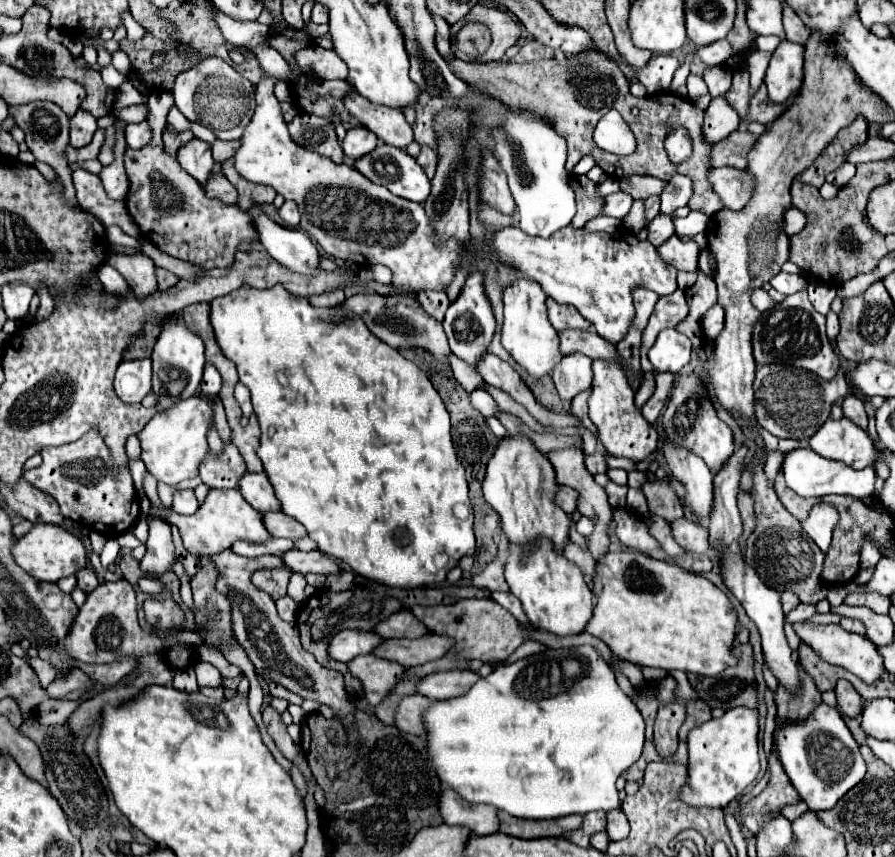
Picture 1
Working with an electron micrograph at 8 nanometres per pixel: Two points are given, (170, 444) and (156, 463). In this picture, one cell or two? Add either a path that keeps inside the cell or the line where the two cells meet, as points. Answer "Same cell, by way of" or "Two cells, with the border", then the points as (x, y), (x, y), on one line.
Same cell, by way of (168, 457)

